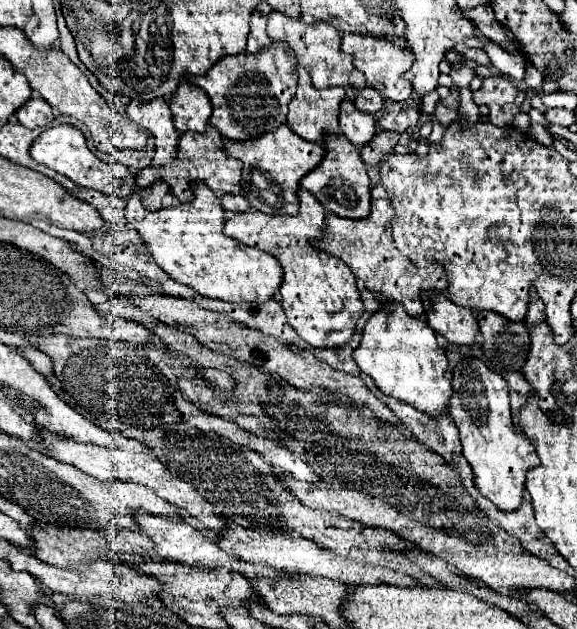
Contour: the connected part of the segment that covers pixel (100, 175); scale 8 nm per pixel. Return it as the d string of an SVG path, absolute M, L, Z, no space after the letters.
M60 125L60 127L52 127L48 131L44 131L40 135L40 139L34 141L32 149L30 149L30 155L32 159L36 159L38 163L44 163L46 167L58 171L60 175L64 177L70 177L76 185L80 187L88 187L88 189L96 189L96 191L102 191L102 193L108 193L108 195L114 195L118 199L126 199L130 197L132 193L136 193L134 189L134 179L128 177L128 179L122 179L122 165L116 165L116 163L106 163L106 161L100 161L88 147L86 147L86 139L84 135L72 127L72 125Z

